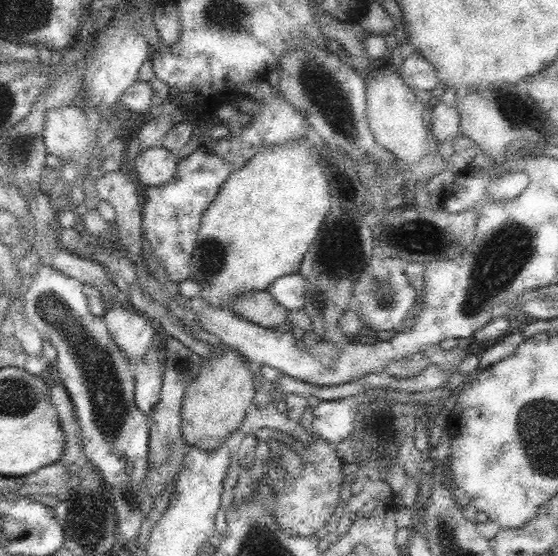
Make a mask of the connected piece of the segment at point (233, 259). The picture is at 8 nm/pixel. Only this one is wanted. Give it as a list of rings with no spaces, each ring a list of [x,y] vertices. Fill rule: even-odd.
[[[309,140],[305,142],[289,142],[281,148],[271,148],[271,150],[261,150],[257,152],[249,162],[246,162],[225,180],[219,194],[217,194],[215,200],[211,202],[207,212],[202,217],[200,223],[200,230],[198,231],[198,236],[196,239],[196,246],[193,250],[191,269],[193,269],[193,274],[191,274],[190,279],[194,280],[200,287],[201,291],[194,297],[195,301],[203,301],[205,305],[213,307],[213,309],[228,309],[230,305],[233,305],[238,299],[241,299],[245,294],[253,293],[254,291],[263,291],[268,289],[273,282],[281,276],[299,273],[301,264],[305,259],[307,250],[309,246],[313,244],[317,232],[319,232],[319,226],[325,218],[325,214],[329,212],[329,200],[331,200],[331,192],[329,192],[329,182],[321,170],[321,166],[317,164],[317,158],[315,154],[311,152],[312,142],[309,144]]]

